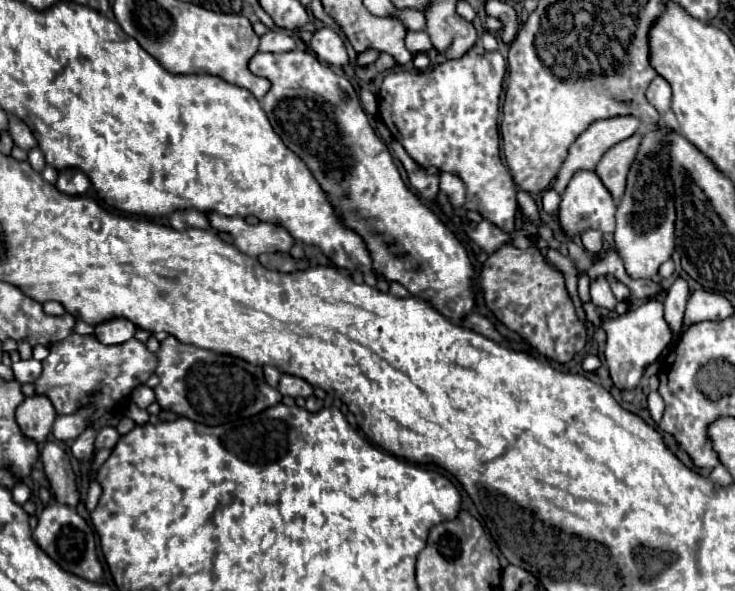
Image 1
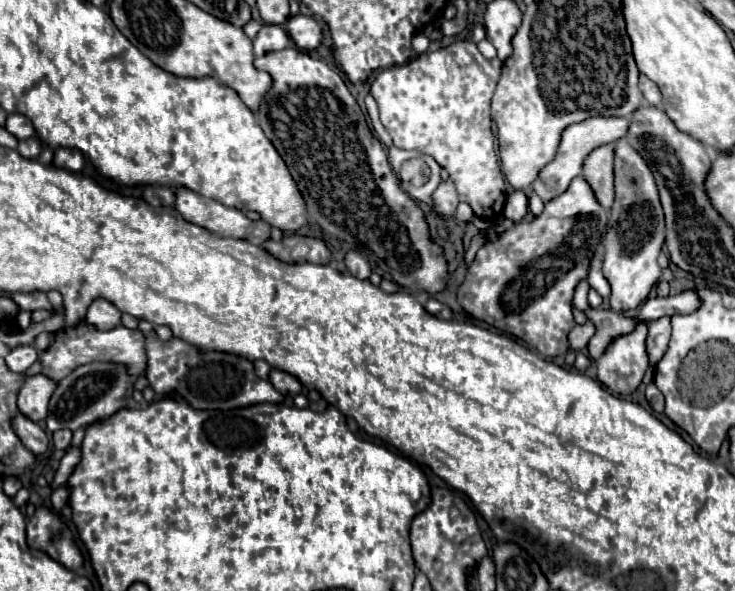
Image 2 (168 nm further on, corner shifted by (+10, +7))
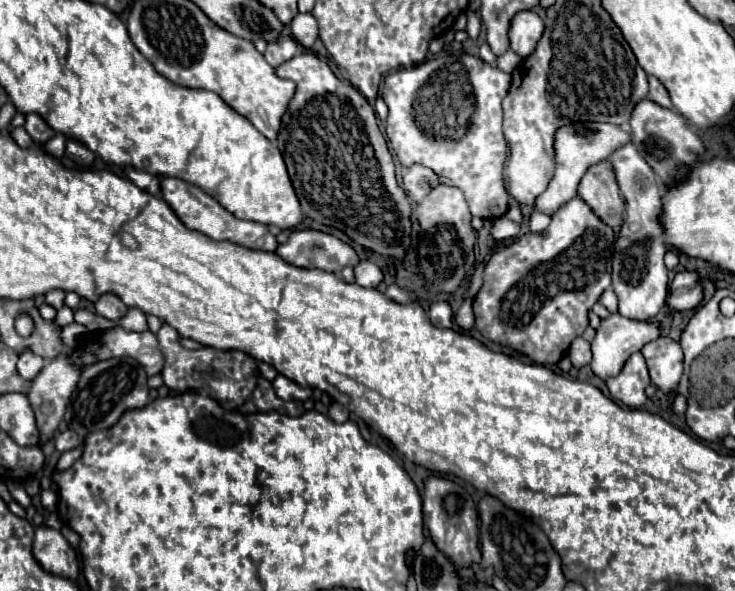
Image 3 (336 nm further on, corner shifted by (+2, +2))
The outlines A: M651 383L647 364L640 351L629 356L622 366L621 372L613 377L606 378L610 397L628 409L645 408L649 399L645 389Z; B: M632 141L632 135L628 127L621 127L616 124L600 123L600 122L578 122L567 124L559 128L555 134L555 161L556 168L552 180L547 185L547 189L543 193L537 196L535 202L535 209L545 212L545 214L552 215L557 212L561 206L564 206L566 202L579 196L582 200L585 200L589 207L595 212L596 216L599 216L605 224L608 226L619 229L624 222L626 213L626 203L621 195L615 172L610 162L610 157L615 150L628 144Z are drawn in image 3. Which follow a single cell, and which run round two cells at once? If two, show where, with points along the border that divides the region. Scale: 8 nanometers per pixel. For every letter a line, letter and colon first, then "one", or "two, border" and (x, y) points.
A: one
B: two, border (609, 159), (605, 158), (598, 161), (582, 175), (576, 190), (578, 195)

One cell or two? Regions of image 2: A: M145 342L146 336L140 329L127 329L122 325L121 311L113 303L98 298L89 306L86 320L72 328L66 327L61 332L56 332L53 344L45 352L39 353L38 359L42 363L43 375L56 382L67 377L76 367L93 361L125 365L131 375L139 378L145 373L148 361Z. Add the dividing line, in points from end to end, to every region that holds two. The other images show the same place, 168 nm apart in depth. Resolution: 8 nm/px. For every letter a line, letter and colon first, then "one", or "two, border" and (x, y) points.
A: two, border (84, 321), (102, 330), (112, 328), (117, 324), (121, 325)

